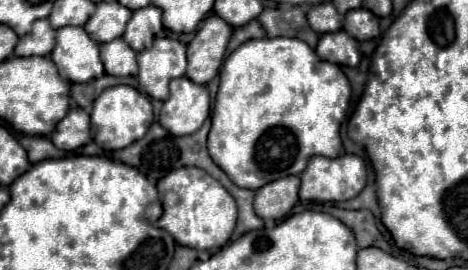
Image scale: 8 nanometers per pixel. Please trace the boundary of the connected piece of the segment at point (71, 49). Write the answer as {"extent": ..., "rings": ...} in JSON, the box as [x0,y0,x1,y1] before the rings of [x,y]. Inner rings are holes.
{"extent":[51,26,105,82],"rings":[[[63,26],[57,30],[57,44],[51,60],[69,82],[89,82],[105,74],[99,58],[99,44],[89,38],[81,26]]]}

